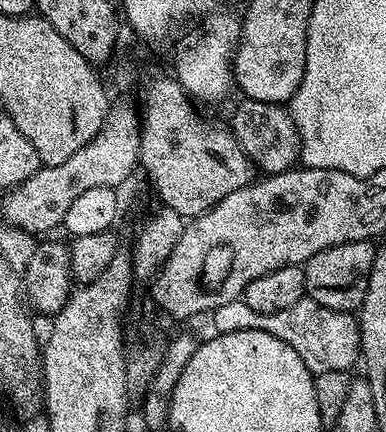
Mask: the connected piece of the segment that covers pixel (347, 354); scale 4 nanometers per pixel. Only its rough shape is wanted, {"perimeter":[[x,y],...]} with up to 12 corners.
{"perimeter":[[310,297],[256,314],[212,311],[215,334],[255,328],[284,339],[315,375],[353,370],[358,322]]}

